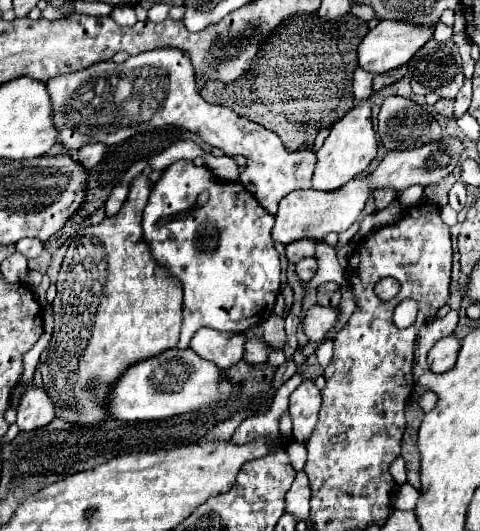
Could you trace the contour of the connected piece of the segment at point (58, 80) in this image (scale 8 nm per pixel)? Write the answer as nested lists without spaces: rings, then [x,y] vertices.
[[[150,50],[130,56],[124,64],[98,62],[74,74],[54,76],[46,80],[46,86],[54,106],[54,124],[60,132],[58,142],[66,144],[66,148],[78,150],[90,142],[114,146],[136,132],[146,132],[146,128],[182,126],[228,156],[246,156],[248,164],[238,180],[256,186],[254,196],[268,212],[276,212],[278,202],[288,192],[312,186],[316,164],[312,150],[288,152],[274,132],[238,116],[230,108],[208,104],[196,88],[188,54],[180,50]]]

